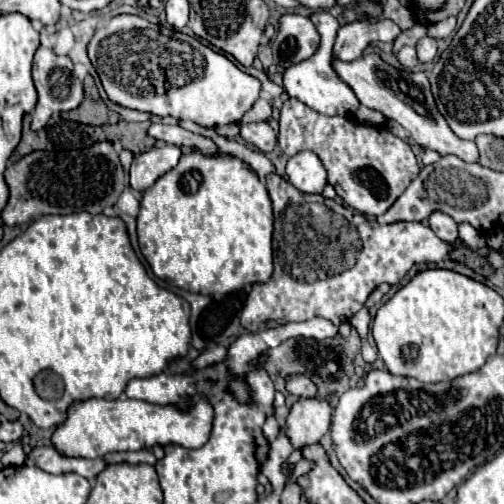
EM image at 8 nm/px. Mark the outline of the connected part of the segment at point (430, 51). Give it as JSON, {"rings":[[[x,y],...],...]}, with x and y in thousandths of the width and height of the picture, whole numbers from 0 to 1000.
{"rings":[[[841,71],[841,75],[829,79],[829,87],[825,87],[825,103],[829,103],[829,119],[833,119],[833,123],[857,123],[857,119],[865,115],[865,107],[869,107],[865,79]]]}

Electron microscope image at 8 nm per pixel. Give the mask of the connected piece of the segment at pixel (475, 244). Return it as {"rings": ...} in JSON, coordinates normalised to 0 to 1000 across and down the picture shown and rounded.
{"rings":[[[913,444],[909,456],[913,456],[913,468],[917,468],[917,480],[921,480],[929,492],[952,496],[952,492],[964,488],[964,472],[960,472],[948,456],[940,456],[933,444]]]}

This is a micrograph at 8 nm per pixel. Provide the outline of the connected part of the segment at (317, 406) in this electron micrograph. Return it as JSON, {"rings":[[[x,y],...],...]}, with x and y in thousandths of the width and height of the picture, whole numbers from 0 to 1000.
{"rings":[[[595,790],[579,802],[567,829],[563,861],[571,865],[583,893],[599,893],[627,881],[655,845],[655,806],[639,790]]]}

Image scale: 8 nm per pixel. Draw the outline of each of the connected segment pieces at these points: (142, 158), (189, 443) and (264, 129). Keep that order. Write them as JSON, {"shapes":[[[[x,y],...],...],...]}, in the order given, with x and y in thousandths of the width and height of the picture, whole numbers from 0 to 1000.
{"shapes":[[[[325,286],[298,294],[286,306],[266,310],[262,333],[256,337],[256,365],[262,377],[290,377],[298,373],[321,345],[341,337],[357,317],[357,294],[345,286]]],[[[377,786],[369,802],[298,802],[286,794],[258,790],[179,790],[167,798],[147,798],[135,817],[127,845],[115,845],[103,861],[107,885],[131,905],[194,909],[214,897],[242,893],[302,893],[306,885],[349,881],[361,889],[401,889],[421,857],[425,810],[421,798],[401,786]]],[[[476,242],[472,250],[476,250],[476,270],[492,286],[516,294],[520,302],[540,302],[540,294],[548,290],[548,266],[532,242],[508,242],[508,246],[480,246]]]]}

